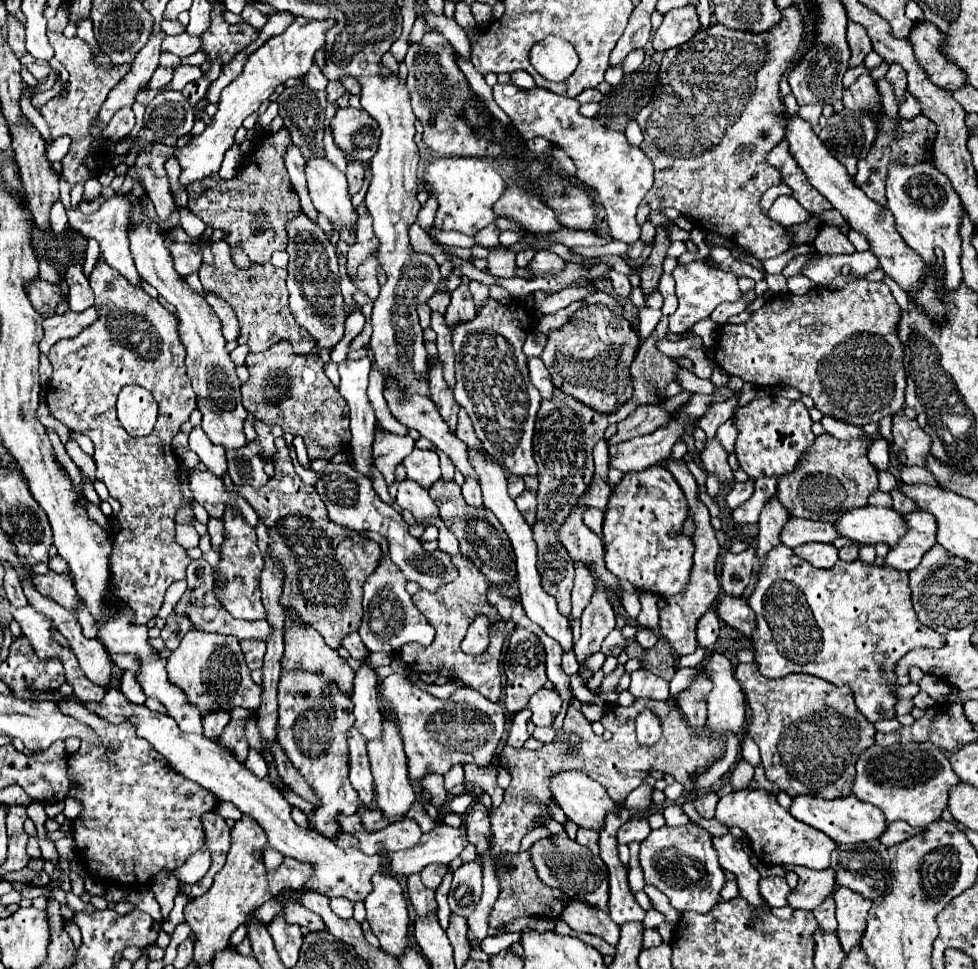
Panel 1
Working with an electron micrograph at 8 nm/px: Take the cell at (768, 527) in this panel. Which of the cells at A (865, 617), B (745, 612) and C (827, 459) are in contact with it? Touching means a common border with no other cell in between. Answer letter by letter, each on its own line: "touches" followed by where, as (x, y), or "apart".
A: touches (767, 552)
B: apart
C: touches (783, 504)

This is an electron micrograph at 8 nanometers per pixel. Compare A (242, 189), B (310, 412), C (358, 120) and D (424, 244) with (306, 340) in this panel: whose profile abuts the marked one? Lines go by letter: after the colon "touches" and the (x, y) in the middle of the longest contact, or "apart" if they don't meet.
A: touches (260, 263)
B: touches (291, 347)
C: apart
D: apart

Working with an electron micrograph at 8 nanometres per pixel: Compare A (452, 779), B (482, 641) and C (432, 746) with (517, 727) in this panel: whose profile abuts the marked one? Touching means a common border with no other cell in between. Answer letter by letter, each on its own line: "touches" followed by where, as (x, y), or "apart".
A: apart
B: apart
C: touches (508, 726)

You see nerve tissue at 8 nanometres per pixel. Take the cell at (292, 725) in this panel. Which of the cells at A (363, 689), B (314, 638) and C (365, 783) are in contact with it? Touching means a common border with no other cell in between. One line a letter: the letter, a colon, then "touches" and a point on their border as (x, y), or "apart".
A: touches (353, 710)
B: touches (323, 675)
C: touches (349, 767)

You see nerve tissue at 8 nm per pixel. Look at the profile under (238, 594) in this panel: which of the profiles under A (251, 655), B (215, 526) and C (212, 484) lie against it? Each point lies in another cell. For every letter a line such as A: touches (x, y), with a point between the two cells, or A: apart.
A: apart
B: touches (223, 534)
C: touches (240, 514)

